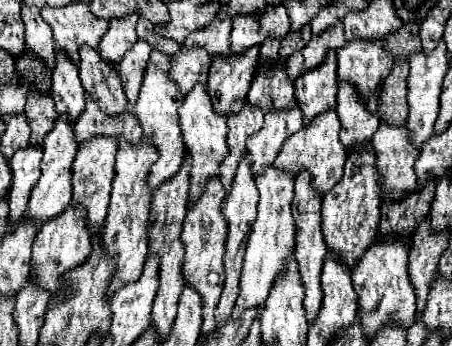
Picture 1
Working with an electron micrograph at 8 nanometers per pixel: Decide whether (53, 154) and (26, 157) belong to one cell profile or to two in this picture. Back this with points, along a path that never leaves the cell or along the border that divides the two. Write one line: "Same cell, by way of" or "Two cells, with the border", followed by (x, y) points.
Two cells, with the border (25, 215), (32, 188), (40, 180), (41, 176), (40, 166), (43, 156), (41, 145)

